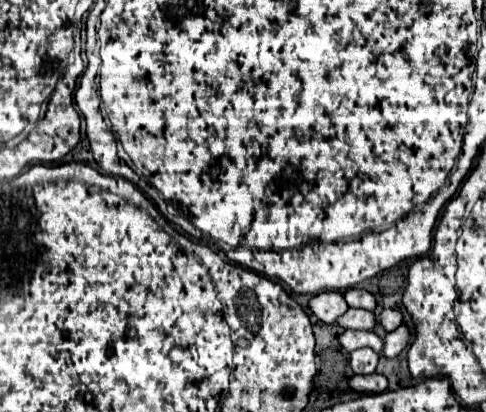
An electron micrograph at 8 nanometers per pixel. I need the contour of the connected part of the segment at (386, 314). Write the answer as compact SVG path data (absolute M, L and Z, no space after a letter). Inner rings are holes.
M383 308L379 314L379 324L385 328L385 332L395 330L399 324L403 324L403 314L397 308Z

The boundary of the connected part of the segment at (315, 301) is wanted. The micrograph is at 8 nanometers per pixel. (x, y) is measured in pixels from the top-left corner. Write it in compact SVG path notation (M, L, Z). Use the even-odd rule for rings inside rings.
M333 290L333 292L321 292L309 300L311 312L325 324L333 324L345 310L349 308L343 294Z

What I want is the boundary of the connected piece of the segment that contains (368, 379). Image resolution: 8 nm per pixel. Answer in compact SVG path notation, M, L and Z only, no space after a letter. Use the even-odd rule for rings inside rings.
M377 372L365 374L365 376L353 376L349 380L349 386L361 394L379 394L387 390L387 378Z

